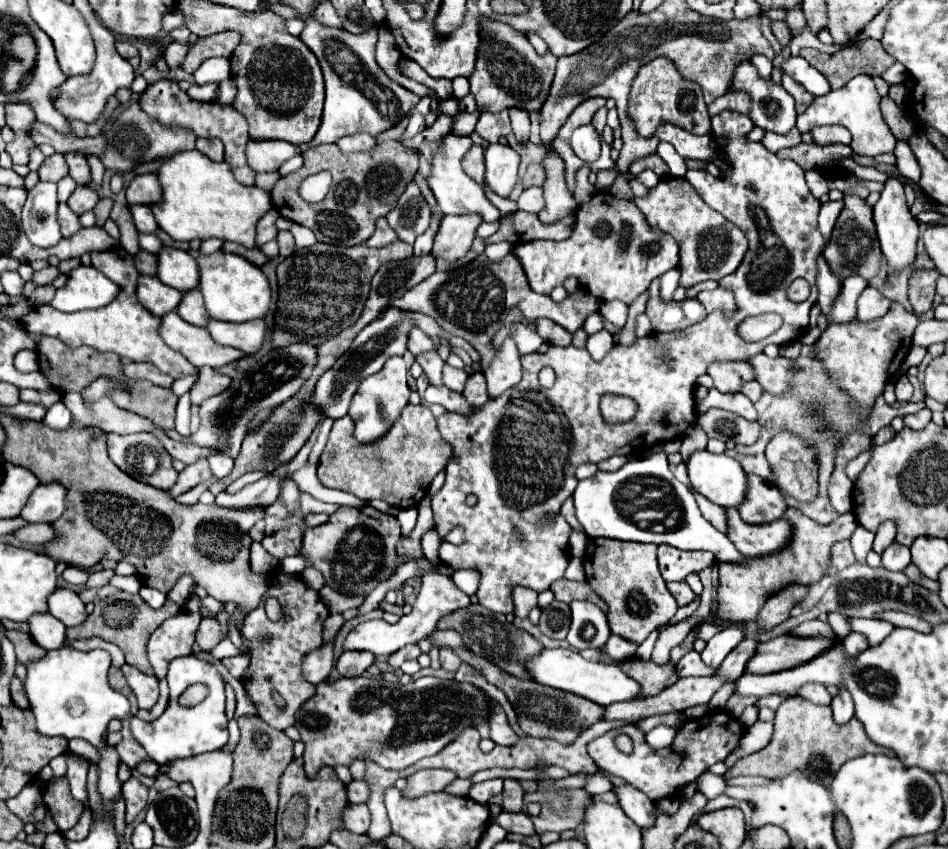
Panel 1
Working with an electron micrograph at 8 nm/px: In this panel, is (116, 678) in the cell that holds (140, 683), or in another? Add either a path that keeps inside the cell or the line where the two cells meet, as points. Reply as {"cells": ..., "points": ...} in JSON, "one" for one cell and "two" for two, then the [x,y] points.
{"cells":"two","points":[[121,668],[122,672],[124,673],[126,682],[128,683],[128,686],[130,686],[134,694],[136,695],[139,709]]}

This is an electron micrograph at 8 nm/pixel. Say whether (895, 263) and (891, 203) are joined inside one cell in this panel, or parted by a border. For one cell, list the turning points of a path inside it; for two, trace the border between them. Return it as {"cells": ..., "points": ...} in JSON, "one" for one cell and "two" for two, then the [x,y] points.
{"cells":"one","points":[[897,233]]}

